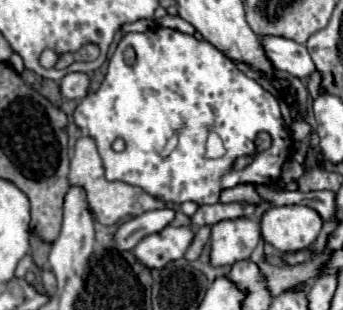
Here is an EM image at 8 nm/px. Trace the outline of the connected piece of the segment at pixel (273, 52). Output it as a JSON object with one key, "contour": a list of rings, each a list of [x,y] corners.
{"contour":[[[262,36],[266,58],[274,68],[284,70],[296,78],[308,78],[316,68],[304,44],[280,36]]]}

